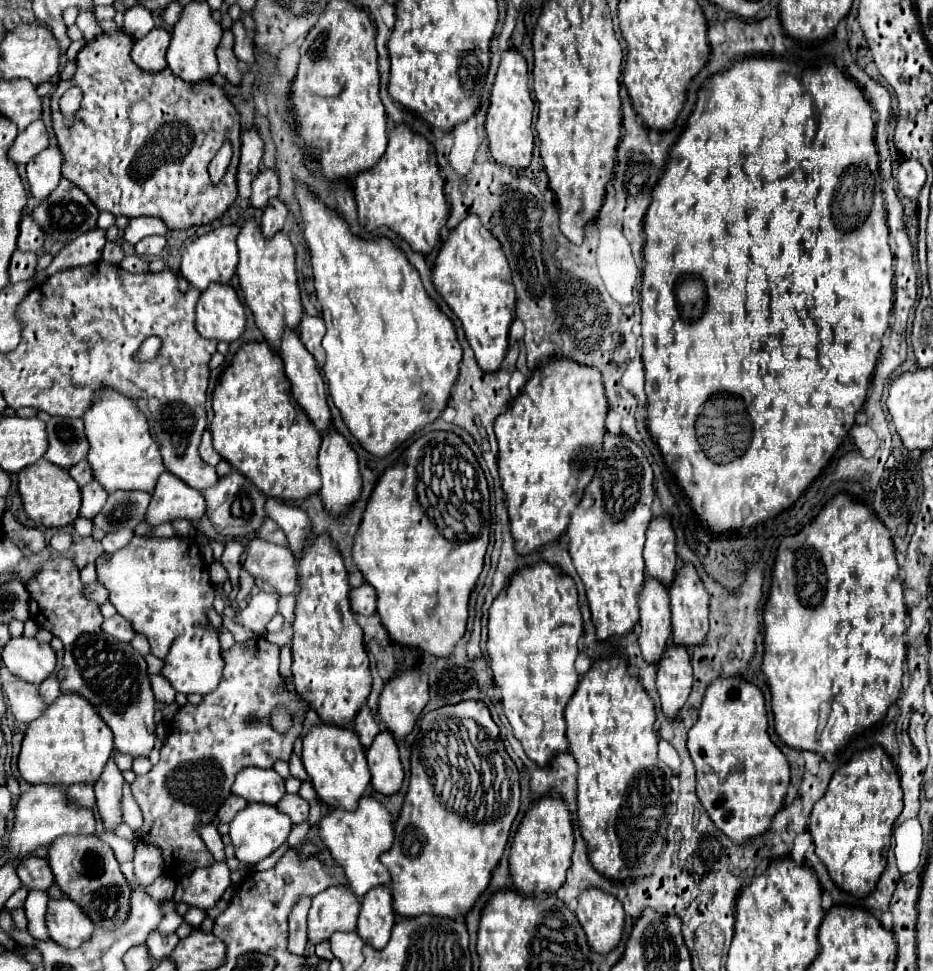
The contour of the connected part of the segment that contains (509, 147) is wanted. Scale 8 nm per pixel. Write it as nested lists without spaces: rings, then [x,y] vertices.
[[[508,49],[502,53],[500,67],[490,93],[490,107],[486,113],[486,137],[492,157],[512,169],[526,169],[532,159],[534,135],[532,135],[532,113],[534,101],[528,91],[528,67],[526,59],[516,51]]]

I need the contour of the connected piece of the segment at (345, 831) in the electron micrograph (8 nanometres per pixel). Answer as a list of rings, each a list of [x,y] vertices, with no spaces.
[[[364,795],[354,811],[328,811],[318,821],[318,845],[330,851],[334,861],[344,869],[348,877],[348,887],[364,897],[370,889],[390,883],[388,869],[378,863],[378,855],[388,851],[392,845],[392,815],[386,807],[370,795]]]

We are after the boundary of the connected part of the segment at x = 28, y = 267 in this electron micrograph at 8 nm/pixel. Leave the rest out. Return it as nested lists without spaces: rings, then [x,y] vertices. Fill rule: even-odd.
[[[14,251],[12,261],[10,261],[10,269],[8,269],[8,273],[10,273],[8,283],[14,285],[14,283],[20,283],[20,281],[32,279],[34,277],[34,267],[36,267],[36,255]]]

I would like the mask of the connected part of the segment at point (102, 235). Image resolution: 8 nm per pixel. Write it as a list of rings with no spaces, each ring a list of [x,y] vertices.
[[[92,229],[84,235],[80,235],[80,239],[74,239],[72,243],[68,243],[68,247],[64,247],[54,257],[54,261],[50,263],[46,273],[42,277],[36,277],[36,283],[40,283],[42,279],[46,279],[58,271],[84,267],[84,265],[102,261],[104,245],[106,245],[106,231],[102,231],[102,229]]]

